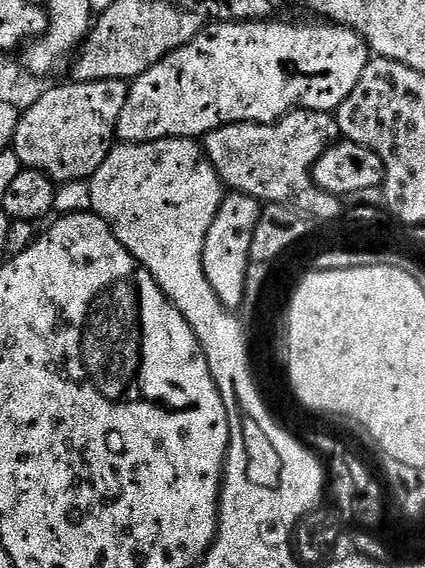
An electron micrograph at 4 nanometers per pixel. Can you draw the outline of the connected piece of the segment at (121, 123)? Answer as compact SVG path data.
M308 20L312 22L212 22L205 25L190 44L170 52L154 68L142 72L142 76L131 79L126 96L126 105L122 107L122 116L118 116L116 125L116 137L120 142L157 142L163 138L191 138L193 140L203 139L205 134L217 130L223 126L232 126L236 122L279 122L285 114L293 110L322 110L334 112L354 92L354 84L362 77L366 64L370 61L370 51L364 38L353 30L347 30L345 26L337 26L327 20Z

